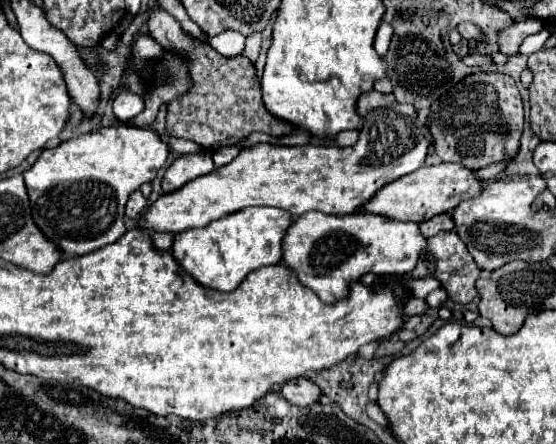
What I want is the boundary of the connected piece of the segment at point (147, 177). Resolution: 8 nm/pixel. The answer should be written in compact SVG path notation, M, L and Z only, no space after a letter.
M126 124L106 126L96 132L70 138L56 148L46 148L36 164L28 172L24 172L24 182L36 226L42 230L42 234L46 234L46 238L50 238L58 246L62 256L82 256L110 242L116 242L126 232L124 206L128 196L144 182L152 182L156 178L156 172L164 166L168 158L168 150L170 148L160 140L154 130Z

